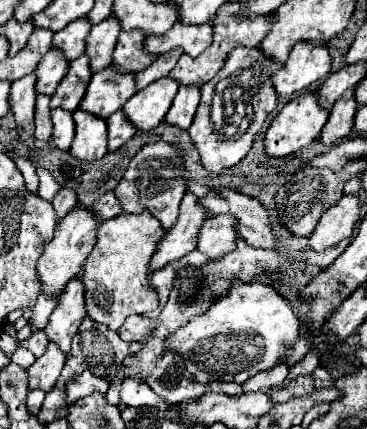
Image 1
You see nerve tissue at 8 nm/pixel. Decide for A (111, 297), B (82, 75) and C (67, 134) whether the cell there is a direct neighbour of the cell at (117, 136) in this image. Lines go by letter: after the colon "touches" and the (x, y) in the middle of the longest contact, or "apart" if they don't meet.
A: apart
B: apart
C: apart

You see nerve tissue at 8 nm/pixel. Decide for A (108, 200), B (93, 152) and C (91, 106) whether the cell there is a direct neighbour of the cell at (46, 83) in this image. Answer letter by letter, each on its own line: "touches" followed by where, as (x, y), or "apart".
A: apart
B: apart
C: apart

